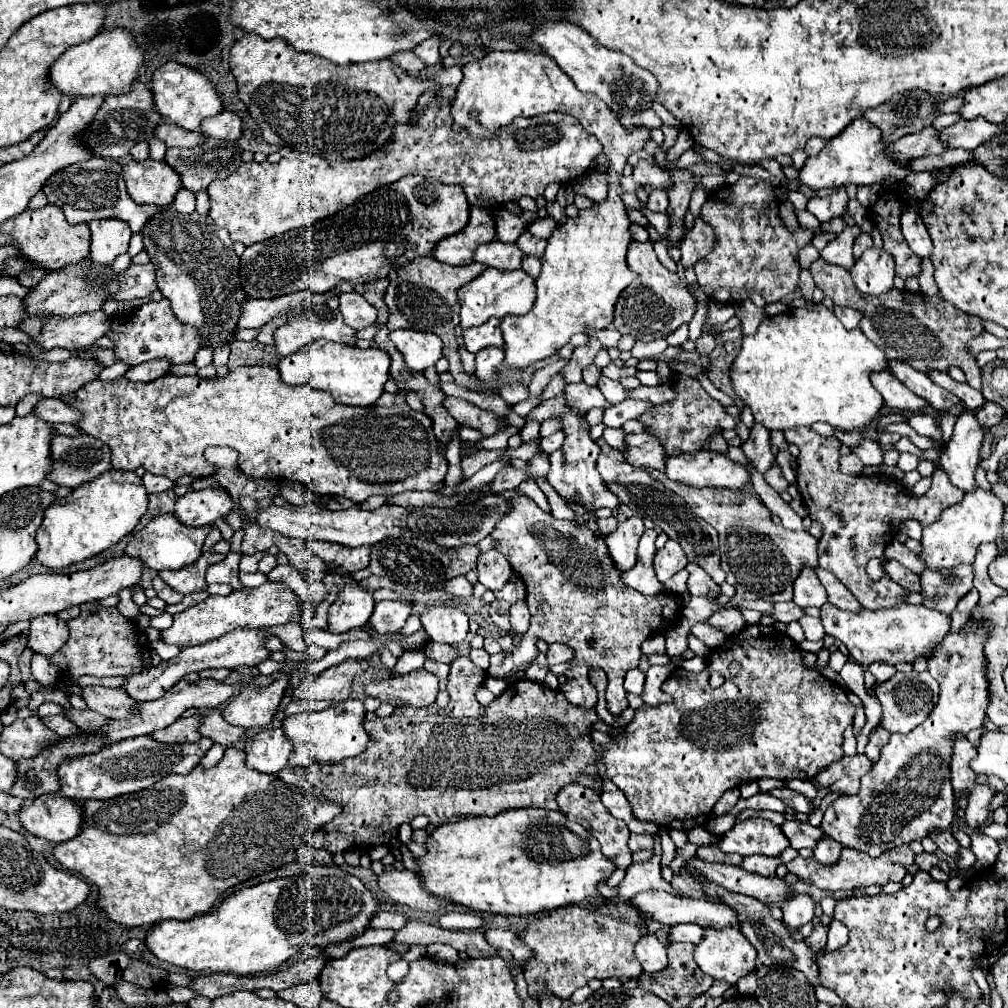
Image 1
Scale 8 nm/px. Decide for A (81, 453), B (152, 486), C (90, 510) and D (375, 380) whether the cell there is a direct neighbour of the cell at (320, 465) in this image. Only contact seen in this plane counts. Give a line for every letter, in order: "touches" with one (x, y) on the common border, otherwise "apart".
A: touches (104, 444)
B: touches (161, 475)
C: touches (123, 470)
D: touches (325, 391)

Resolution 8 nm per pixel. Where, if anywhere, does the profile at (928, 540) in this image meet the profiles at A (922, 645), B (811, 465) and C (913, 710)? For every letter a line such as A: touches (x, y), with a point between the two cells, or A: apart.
A: apart
B: touches (944, 509)
C: apart

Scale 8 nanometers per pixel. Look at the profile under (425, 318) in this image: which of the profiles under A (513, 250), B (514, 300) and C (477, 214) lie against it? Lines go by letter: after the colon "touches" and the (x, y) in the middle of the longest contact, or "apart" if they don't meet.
A: touches (482, 262)
B: touches (460, 288)
C: touches (450, 264)

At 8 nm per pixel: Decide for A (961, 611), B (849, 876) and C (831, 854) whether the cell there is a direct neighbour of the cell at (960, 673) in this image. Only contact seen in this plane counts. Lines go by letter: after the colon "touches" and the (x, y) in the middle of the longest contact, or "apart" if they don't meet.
A: touches (961, 626)
B: touches (875, 856)
C: touches (835, 840)

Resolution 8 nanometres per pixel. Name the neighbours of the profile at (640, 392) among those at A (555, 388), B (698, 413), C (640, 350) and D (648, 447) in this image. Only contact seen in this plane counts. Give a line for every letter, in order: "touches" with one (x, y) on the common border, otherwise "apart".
A: apart
B: touches (675, 396)
C: apart
D: apart

